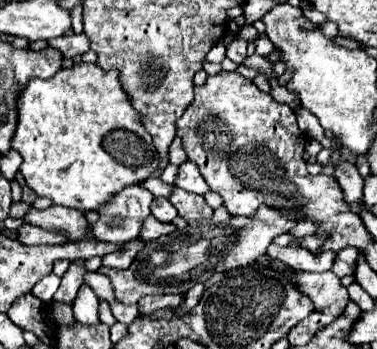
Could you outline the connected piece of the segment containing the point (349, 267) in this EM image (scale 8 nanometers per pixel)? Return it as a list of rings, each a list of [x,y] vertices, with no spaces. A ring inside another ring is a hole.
[[[347,248],[341,254],[337,254],[337,266],[333,266],[333,272],[343,278],[347,274],[355,274],[357,270],[357,260],[359,260],[361,252],[355,248]]]

